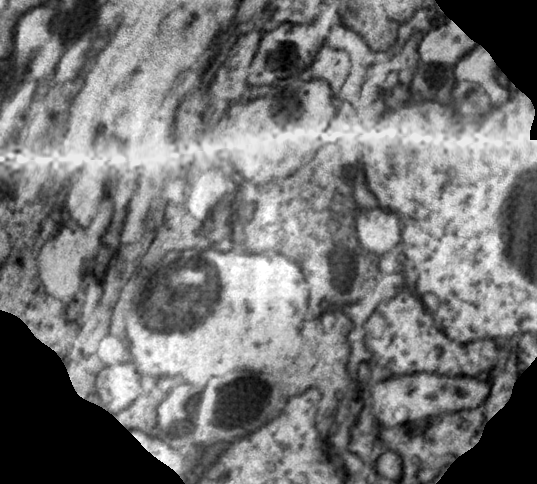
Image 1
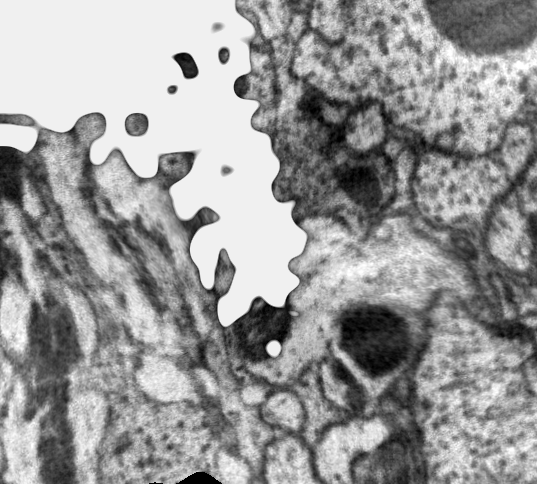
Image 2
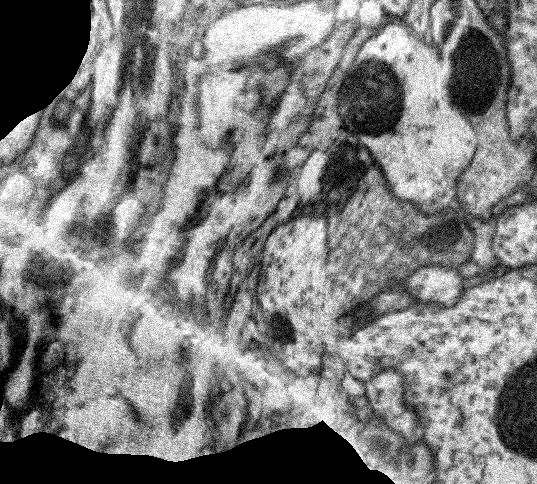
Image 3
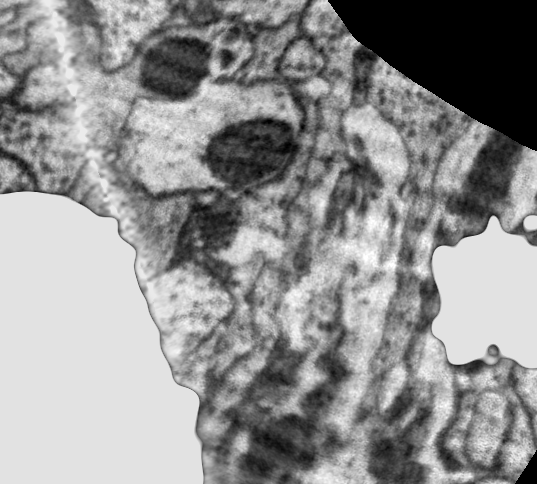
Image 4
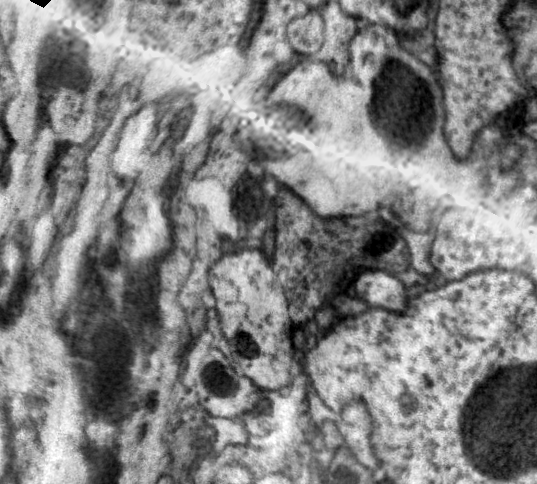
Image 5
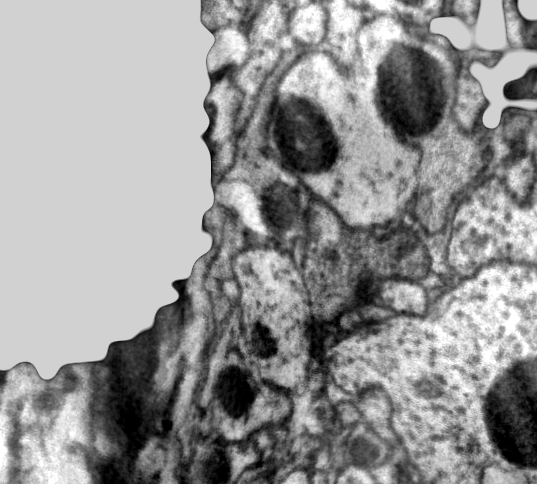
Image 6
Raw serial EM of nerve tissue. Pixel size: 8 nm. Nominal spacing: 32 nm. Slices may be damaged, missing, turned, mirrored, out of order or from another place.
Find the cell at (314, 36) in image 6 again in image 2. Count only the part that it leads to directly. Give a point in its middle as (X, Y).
(286, 415)

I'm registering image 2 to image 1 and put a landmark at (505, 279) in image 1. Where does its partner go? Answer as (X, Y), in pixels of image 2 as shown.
(481, 66)

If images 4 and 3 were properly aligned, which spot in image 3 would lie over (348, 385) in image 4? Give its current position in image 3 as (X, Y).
(166, 232)

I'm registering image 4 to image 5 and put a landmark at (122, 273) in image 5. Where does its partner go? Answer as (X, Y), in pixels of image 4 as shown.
(305, 367)

